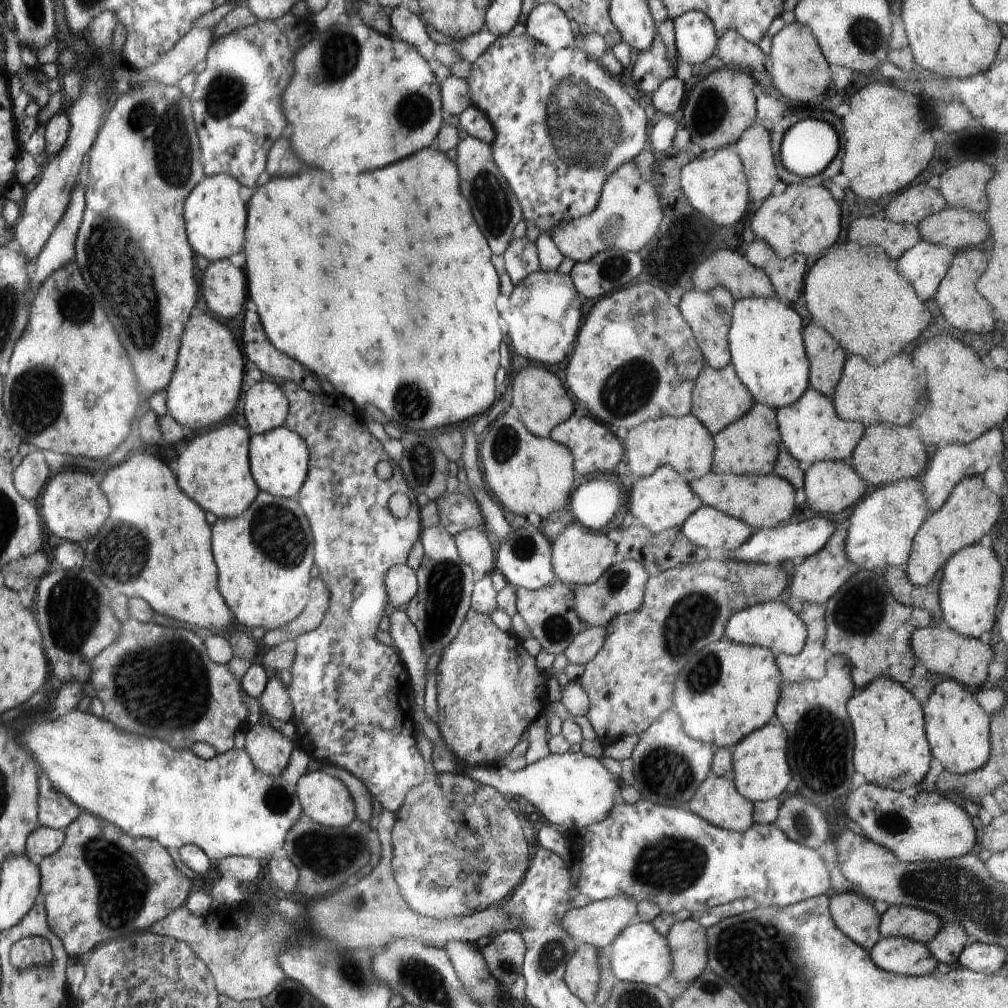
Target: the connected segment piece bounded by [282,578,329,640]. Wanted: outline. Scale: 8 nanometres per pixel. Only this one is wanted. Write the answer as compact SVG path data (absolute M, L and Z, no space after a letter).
M320 578L310 580L310 598L304 611L282 629L288 639L296 639L300 634L311 632L320 626L329 606L329 591Z

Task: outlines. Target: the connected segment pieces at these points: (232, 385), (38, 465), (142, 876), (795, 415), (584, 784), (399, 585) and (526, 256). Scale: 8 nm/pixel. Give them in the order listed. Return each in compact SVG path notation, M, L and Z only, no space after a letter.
M198 314L188 320L166 400L167 413L182 426L192 430L214 426L234 412L244 380L242 376L246 375L244 356L238 346L231 331L210 314Z
M31 448L28 455L23 457L20 466L15 471L15 488L20 496L28 501L36 501L44 482L48 481L48 466L39 449Z
M81 814L64 830L64 845L39 865L41 877L40 897L47 912L47 924L55 936L63 942L64 949L72 957L84 958L100 942L112 941L134 934L134 930L146 931L173 909L185 905L190 894L190 880L176 868L171 852L152 840L134 840L114 824L102 822L92 814Z
M812 386L794 405L778 408L775 418L782 446L803 467L821 461L850 461L867 428L859 421L840 419L836 415L833 400L818 393Z
M582 752L551 753L543 760L527 765L519 772L510 772L503 764L483 768L463 767L463 773L474 781L496 788L508 799L525 798L536 807L543 823L557 824L569 832L583 831L590 824L601 822L613 808L613 800L621 780L600 762Z
M406 563L392 566L388 570L385 586L388 592L389 609L401 609L417 594L415 571Z
M526 237L514 238L502 256L506 274L514 287L528 274L541 271L535 244Z

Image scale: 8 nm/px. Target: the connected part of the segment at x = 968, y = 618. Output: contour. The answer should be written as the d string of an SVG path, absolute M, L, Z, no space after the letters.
M981 544L971 545L961 549L958 553L954 554L948 561L947 564L942 569L943 578L939 587L939 602L941 607L941 612L943 613L943 621L945 626L952 632L956 632L961 636L968 636L972 639L980 639L980 637L985 633L989 632L994 628L998 618L996 618L996 612L998 612L998 600L1000 600L1000 592L1002 592L1002 568L999 561L997 560L997 555L992 550L992 548L984 548Z

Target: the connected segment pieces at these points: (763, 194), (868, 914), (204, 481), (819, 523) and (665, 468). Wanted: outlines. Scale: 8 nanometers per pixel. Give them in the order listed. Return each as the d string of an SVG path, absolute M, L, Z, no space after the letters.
M753 123L735 144L747 179L749 198L756 206L770 196L772 186L779 180L776 178L769 131L764 123Z
M854 891L831 892L829 910L840 932L868 953L881 940L881 916L872 902Z
M237 422L224 424L220 428L208 430L188 442L178 458L178 484L200 504L200 508L210 510L218 518L240 516L254 503L260 490L253 480L249 464L249 438L252 433Z
M812 516L802 520L802 522L794 522L794 524L777 525L776 527L762 527L754 530L751 538L736 552L730 552L729 559L736 561L755 561L765 564L782 564L788 560L796 562L804 560L820 552L822 548L831 540L836 530L830 519L822 518L822 516Z
M668 464L660 466L651 476L635 478L633 484L632 494L630 494L630 512L634 514L632 522L640 523L652 533L660 533L670 528L681 528L688 516L702 506L700 498L692 491L689 482Z

